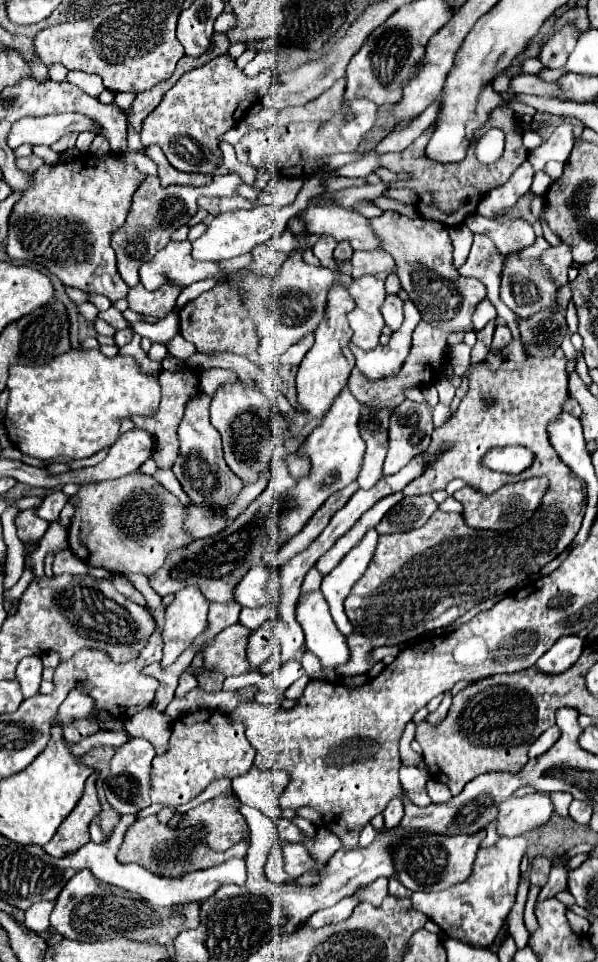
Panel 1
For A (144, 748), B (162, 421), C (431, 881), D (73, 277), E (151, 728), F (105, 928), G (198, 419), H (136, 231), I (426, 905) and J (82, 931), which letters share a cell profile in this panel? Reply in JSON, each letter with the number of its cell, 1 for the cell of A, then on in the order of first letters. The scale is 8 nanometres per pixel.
{"A":1,"B":2,"C":3,"D":4,"E":5,"F":6,"G":7,"H":8,"I":9,"J":6}

